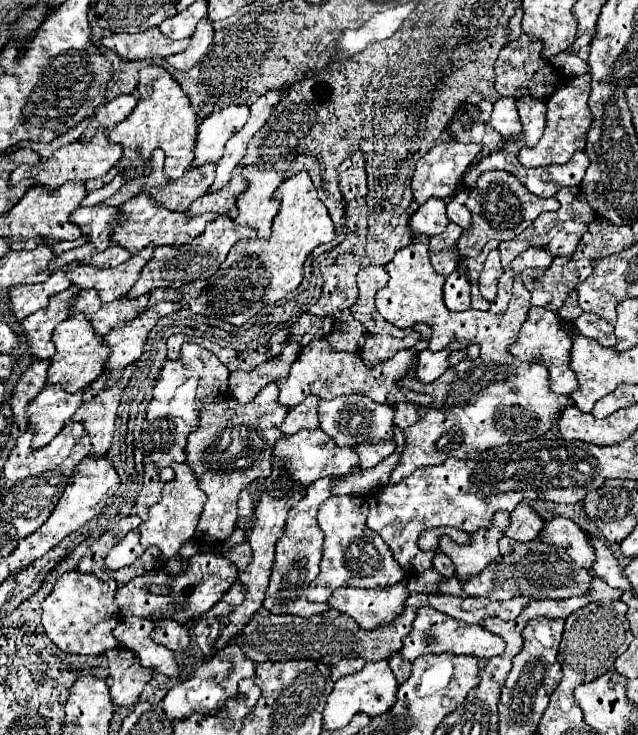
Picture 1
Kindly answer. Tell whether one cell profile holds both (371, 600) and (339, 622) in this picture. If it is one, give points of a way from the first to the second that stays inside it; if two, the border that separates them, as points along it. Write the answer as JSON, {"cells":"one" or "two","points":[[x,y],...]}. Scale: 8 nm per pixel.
{"cells":"two","points":[[330,608],[338,609],[341,613],[345,613],[345,615],[352,617],[363,629],[371,630],[374,629],[376,626],[386,624]]}

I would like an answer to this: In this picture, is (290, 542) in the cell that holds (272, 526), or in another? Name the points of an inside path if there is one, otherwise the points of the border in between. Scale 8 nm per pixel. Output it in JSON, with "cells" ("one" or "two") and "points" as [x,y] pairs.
{"cells":"two","points":[[263,606],[268,582],[270,581],[270,572],[277,541],[284,535],[288,512],[291,510],[291,507],[294,507],[303,498],[304,490]]}

